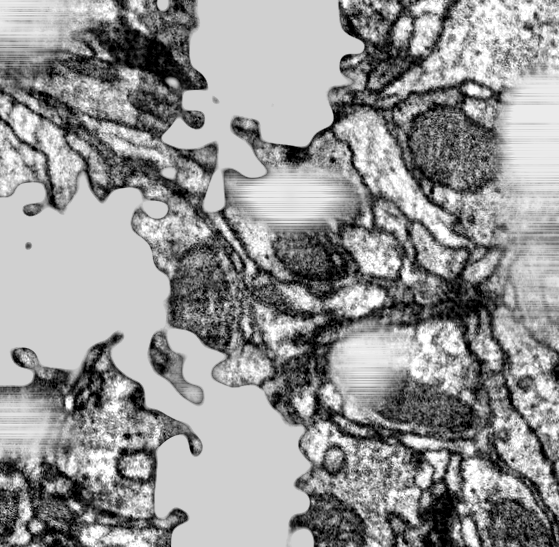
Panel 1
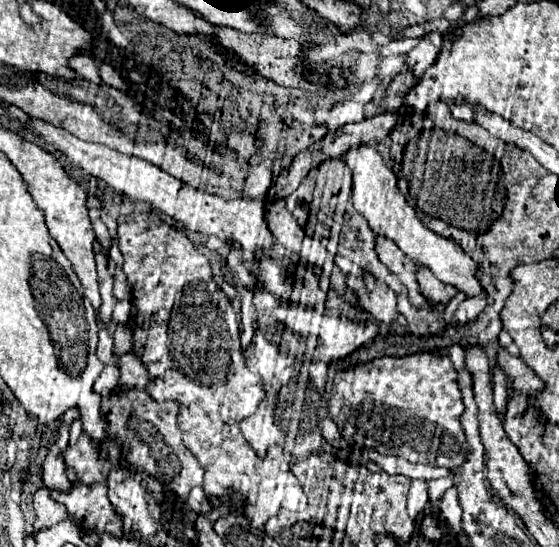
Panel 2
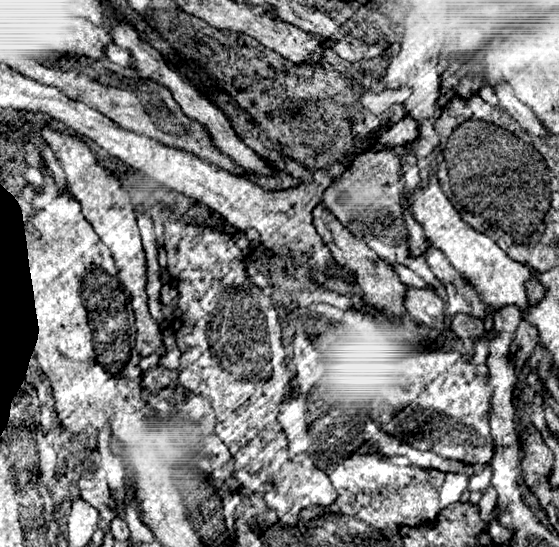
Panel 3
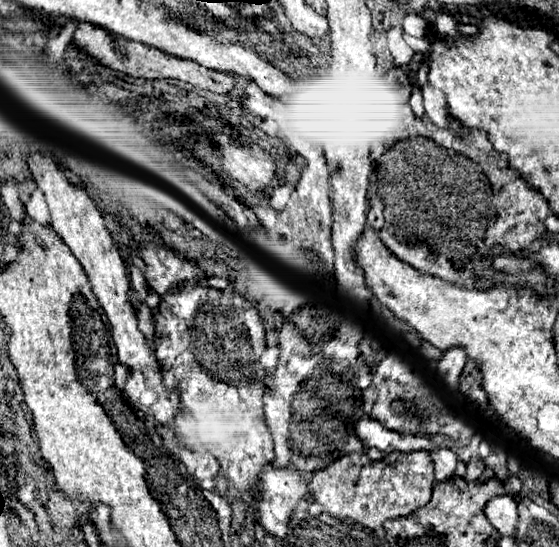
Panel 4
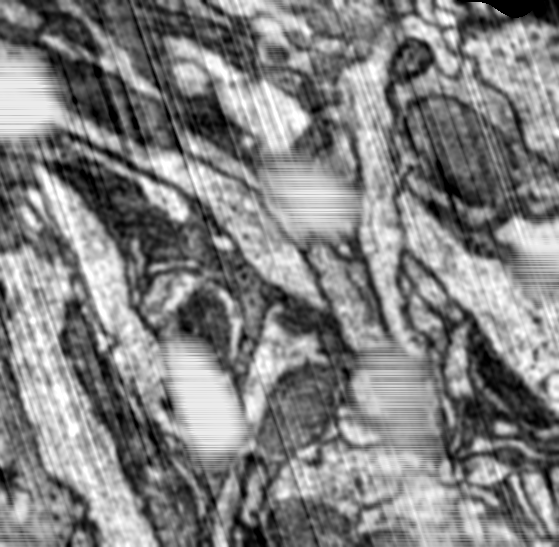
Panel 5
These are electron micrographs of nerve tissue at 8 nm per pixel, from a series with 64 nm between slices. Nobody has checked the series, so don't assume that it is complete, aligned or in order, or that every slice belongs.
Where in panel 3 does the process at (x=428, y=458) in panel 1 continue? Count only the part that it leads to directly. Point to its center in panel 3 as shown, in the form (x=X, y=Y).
(x=478, y=483)

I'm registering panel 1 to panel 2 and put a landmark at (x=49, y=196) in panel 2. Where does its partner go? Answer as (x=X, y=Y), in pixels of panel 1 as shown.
(x=52, y=170)

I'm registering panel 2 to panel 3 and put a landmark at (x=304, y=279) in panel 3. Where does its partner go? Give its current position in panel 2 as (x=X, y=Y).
(x=265, y=285)

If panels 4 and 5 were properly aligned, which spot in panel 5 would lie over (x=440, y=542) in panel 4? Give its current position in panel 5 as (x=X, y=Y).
(x=409, y=539)

